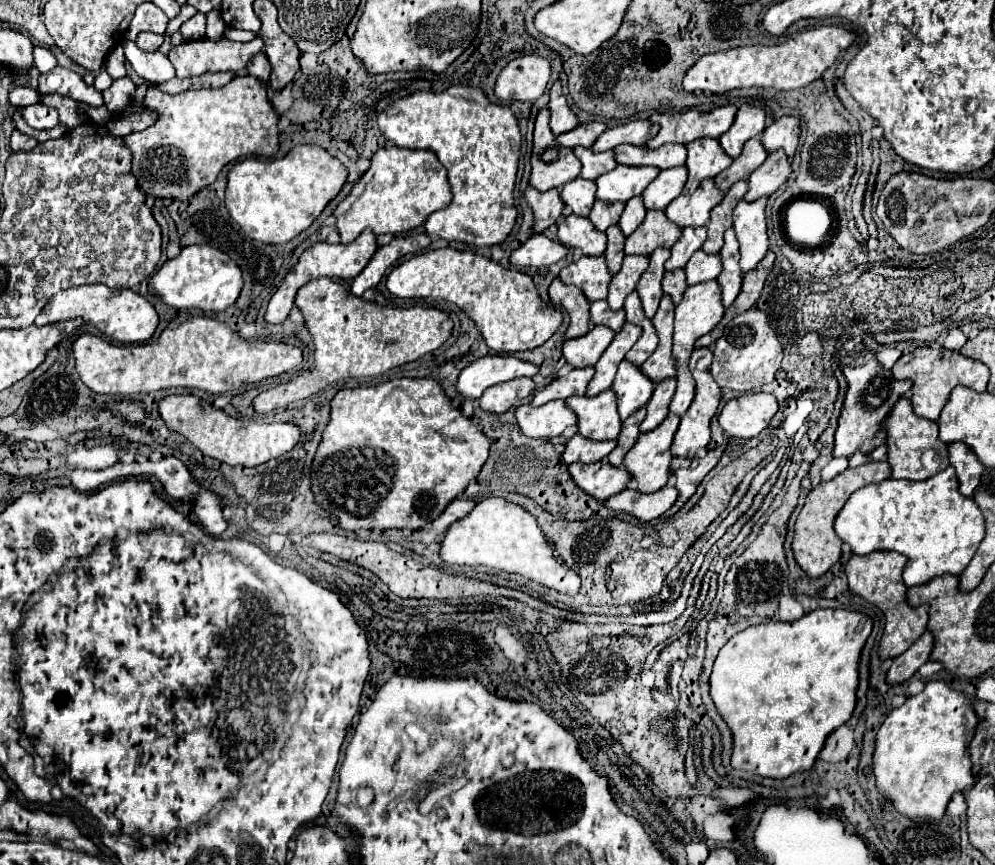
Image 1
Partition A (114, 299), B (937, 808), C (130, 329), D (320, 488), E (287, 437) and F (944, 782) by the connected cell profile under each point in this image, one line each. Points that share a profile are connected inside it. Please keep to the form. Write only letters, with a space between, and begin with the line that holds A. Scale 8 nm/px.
A C
B F
D
E

